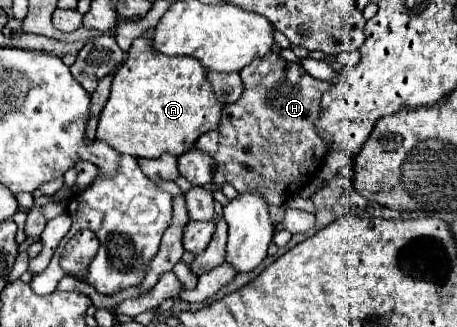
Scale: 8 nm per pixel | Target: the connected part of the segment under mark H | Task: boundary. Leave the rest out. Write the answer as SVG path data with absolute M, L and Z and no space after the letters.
M269 52L265 58L255 60L253 64L245 66L241 70L243 80L243 94L237 100L237 104L229 104L221 110L221 120L217 130L203 134L195 148L209 154L217 162L217 176L213 182L221 188L225 182L233 184L237 192L241 190L253 190L257 182L261 182L261 194L265 194L265 200L269 204L281 206L289 196L297 194L305 184L309 184L317 170L321 168L321 160L325 158L327 144L317 136L315 132L315 120L319 118L319 100L329 90L329 82L315 84L317 78L307 74L307 88L303 84L305 70L301 66L293 66L291 62L283 60L279 54Z

